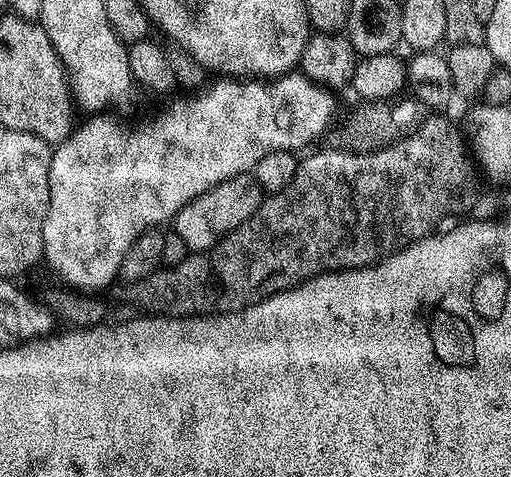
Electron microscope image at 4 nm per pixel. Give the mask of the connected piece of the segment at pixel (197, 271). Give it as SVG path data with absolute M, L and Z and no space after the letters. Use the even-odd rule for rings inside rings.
M442 114L431 116L434 116L431 120L430 117L423 119L422 125L408 138L381 148L378 152L359 154L341 150L311 151L311 156L299 163L292 182L288 182L284 190L269 193L256 214L252 214L244 226L236 226L232 234L225 236L217 246L210 249L208 256L204 252L195 252L175 268L161 267L148 274L148 278L123 283L123 298L143 308L146 311L143 313L158 318L242 312L245 308L262 303L269 296L289 292L325 272L368 268L390 253L407 248L431 235L441 219L458 218L456 216L461 212L469 213L480 195L480 176L475 161L468 151L467 141L459 125L457 128L449 124ZM206 259L210 259L214 288L206 288Z

